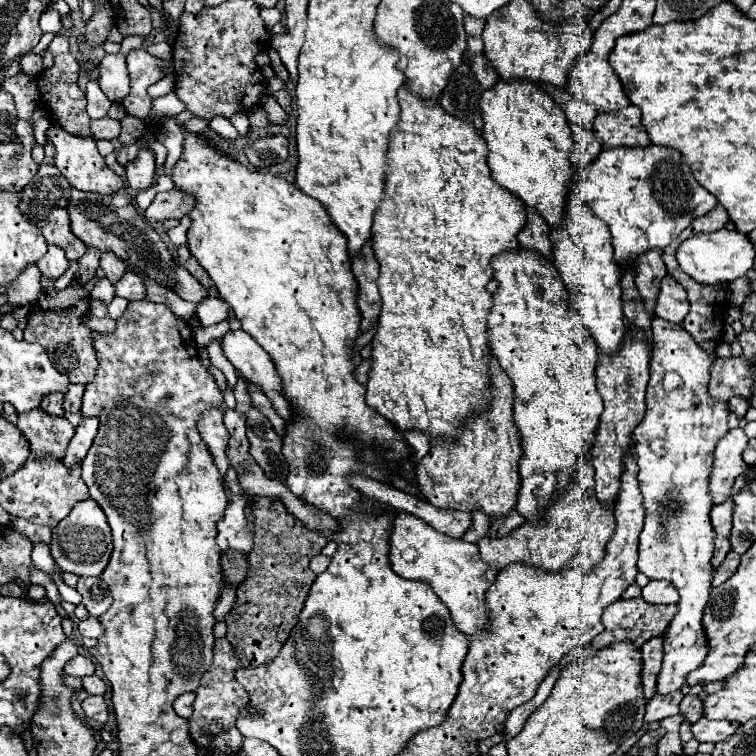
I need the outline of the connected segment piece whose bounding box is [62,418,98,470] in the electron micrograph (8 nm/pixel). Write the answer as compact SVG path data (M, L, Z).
M84 418L82 424L76 428L76 434L72 436L66 456L64 456L64 466L68 466L68 470L72 470L72 466L76 466L78 462L84 460L84 456L88 454L92 440L98 432L98 418Z

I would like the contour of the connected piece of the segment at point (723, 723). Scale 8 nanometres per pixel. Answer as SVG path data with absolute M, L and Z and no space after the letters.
M700 718L698 722L692 724L692 734L698 742L720 742L726 740L728 736L732 736L736 732L740 724L738 722L728 722L728 720L708 720L708 718Z

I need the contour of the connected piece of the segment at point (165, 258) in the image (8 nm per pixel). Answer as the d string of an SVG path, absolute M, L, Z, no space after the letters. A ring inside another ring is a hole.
M72 188L70 192L70 202L68 202L68 216L70 216L70 228L74 232L76 238L80 238L84 244L94 246L102 252L112 250L116 256L120 256L124 262L134 264L138 268L142 268L150 278L154 278L158 284L164 284L164 280L168 278L164 272L172 270L176 288L174 292L188 300L198 304L202 298L206 298L206 290L198 284L198 280L194 276L190 276L184 268L176 266L172 260L172 254L168 252L164 240L160 238L160 234L148 224L144 222L142 216L138 216L136 208L132 204L126 206L116 206L112 202L112 196L104 196L104 194L92 194L92 192L84 192L84 190L76 190Z

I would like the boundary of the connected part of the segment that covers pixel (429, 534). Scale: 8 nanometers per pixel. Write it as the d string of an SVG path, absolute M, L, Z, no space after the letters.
M396 510L392 532L390 532L390 566L392 570L406 580L422 580L430 584L434 594L448 606L452 612L454 624L470 636L476 630L486 626L486 602L484 594L496 578L496 570L486 566L474 544L468 544L460 538L448 538L432 530L426 522L420 522L414 514Z

